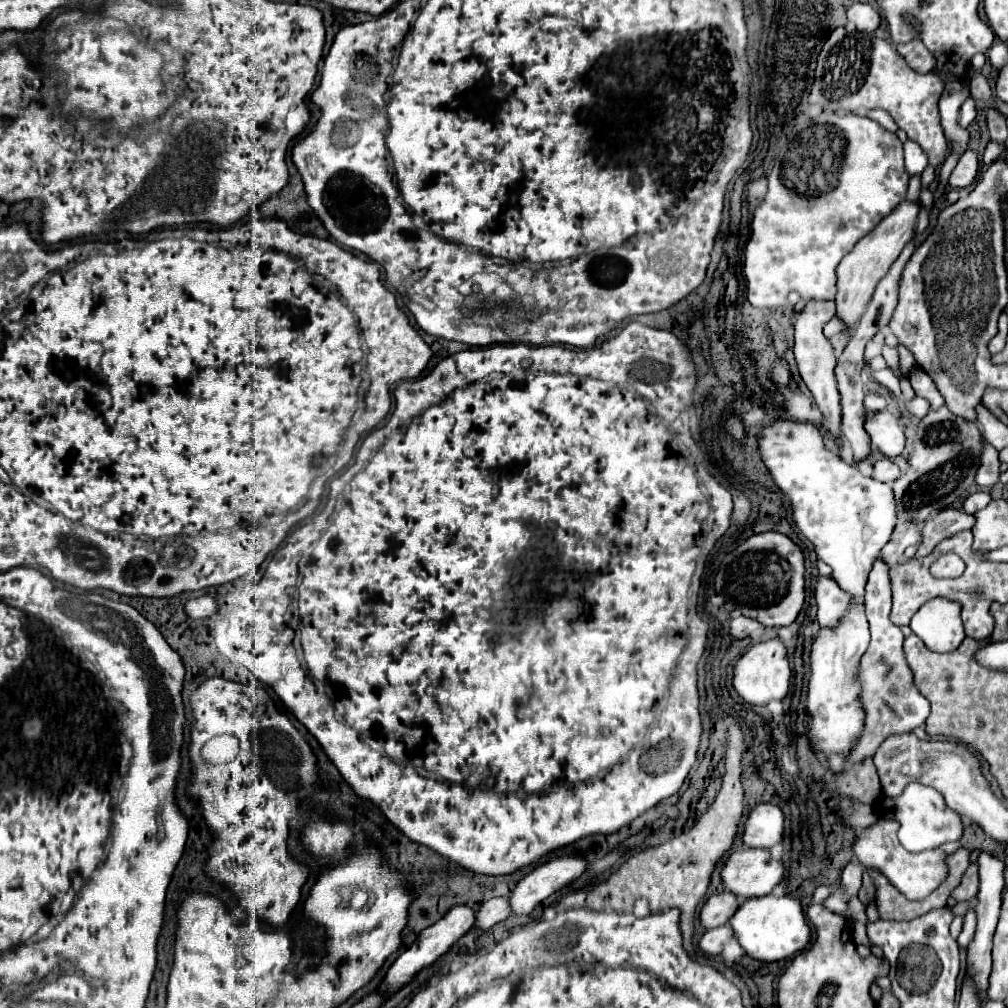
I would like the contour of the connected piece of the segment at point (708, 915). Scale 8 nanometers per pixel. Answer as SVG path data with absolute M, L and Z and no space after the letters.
M723 891L719 895L711 895L701 909L701 923L705 929L719 927L731 919L735 909L739 909L739 899L733 893Z

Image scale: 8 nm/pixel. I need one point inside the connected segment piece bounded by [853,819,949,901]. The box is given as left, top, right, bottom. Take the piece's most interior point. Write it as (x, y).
(916, 875)

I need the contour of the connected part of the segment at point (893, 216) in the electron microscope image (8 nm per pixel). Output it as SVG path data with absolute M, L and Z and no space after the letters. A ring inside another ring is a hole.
M920 199L911 202L904 200L903 205L895 207L887 217L881 219L881 223L867 233L857 245L855 249L843 257L843 261L837 267L837 275L839 275L839 283L837 283L837 315L847 323L849 329L855 327L855 323L859 321L859 317L863 315L875 285L887 275L887 269L891 267L891 263L899 257L899 253L903 251L903 247L913 239L915 235L915 221L920 210Z

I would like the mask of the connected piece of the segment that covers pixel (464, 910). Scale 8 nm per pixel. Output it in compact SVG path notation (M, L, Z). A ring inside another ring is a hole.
M453 907L451 911L447 911L435 925L431 925L431 927L427 927L419 937L417 937L417 941L407 949L407 951L403 951L397 959L395 959L395 963L391 965L391 969L387 971L387 977L383 979L383 983L381 983L381 991L383 993L387 993L387 997L389 995L393 995L395 991L399 991L405 983L409 983L423 967L427 967L427 965L431 965L433 961L437 961L457 939L461 939L471 927L473 927L473 923L475 923L475 911L471 909L471 907Z

